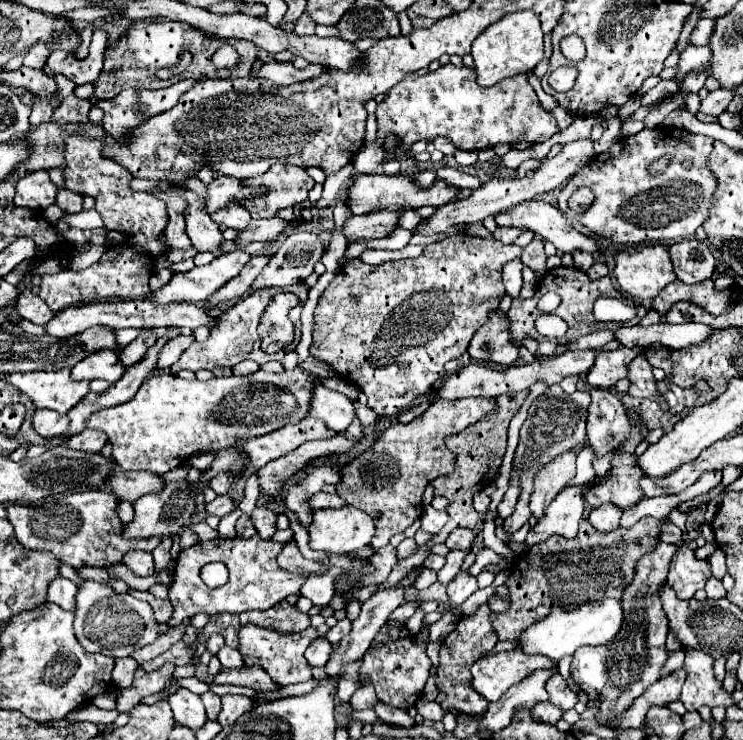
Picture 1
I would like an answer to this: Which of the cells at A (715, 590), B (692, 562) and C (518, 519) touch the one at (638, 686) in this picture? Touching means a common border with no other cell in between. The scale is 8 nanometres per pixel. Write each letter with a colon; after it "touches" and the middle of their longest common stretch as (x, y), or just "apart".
A: apart
B: touches (669, 564)
C: apart

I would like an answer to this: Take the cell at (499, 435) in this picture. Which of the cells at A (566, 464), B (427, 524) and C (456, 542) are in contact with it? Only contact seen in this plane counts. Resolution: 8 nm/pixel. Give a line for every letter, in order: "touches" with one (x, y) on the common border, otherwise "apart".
A: apart
B: touches (444, 524)
C: touches (460, 527)

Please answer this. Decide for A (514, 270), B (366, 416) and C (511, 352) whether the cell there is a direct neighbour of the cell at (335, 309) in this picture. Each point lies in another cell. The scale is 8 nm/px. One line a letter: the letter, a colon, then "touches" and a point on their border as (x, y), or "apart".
A: touches (501, 273)
B: touches (373, 411)
C: touches (480, 326)

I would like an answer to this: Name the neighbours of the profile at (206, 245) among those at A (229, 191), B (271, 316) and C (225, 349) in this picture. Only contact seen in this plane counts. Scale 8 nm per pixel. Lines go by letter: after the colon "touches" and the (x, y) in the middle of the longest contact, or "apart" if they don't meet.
A: touches (205, 206)
B: apart
C: apart

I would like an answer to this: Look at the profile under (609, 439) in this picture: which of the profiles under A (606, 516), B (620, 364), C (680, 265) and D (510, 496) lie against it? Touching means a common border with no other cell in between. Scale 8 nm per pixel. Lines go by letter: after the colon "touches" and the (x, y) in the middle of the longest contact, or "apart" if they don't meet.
A: apart
B: touches (603, 389)
C: apart
D: apart

